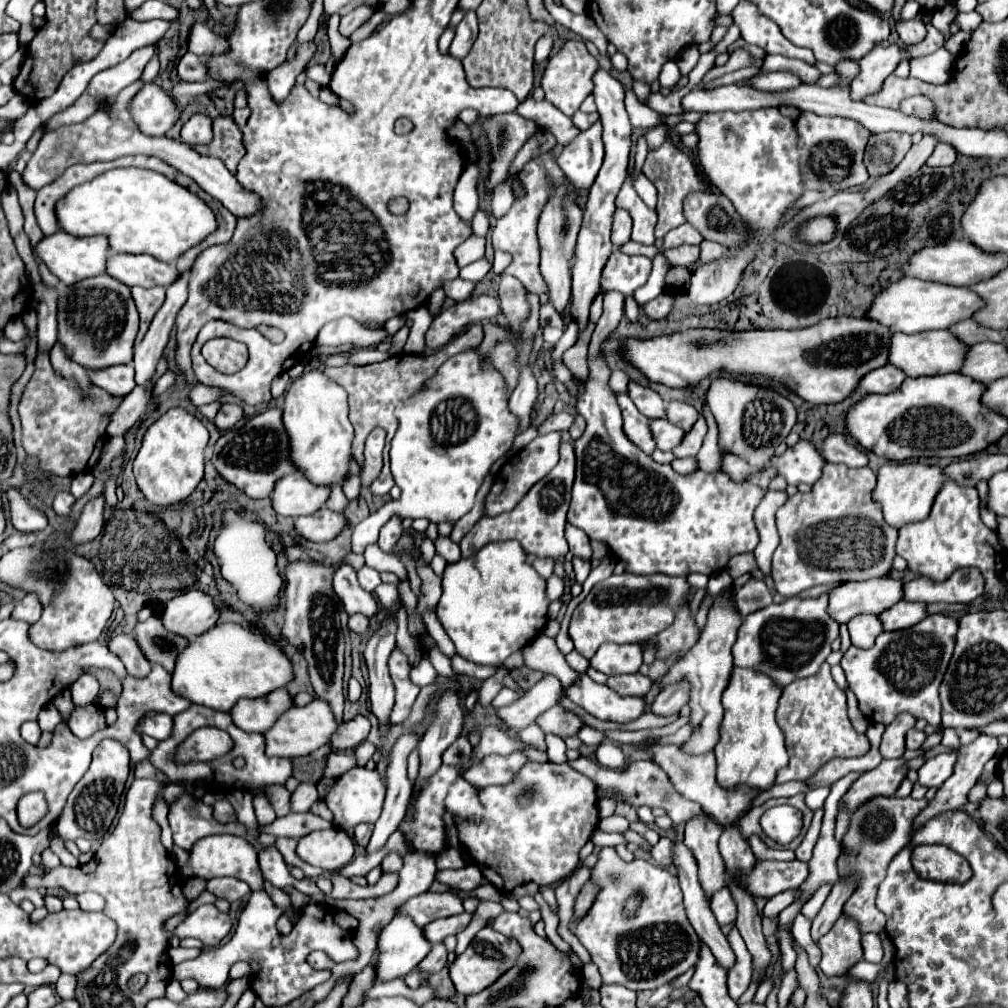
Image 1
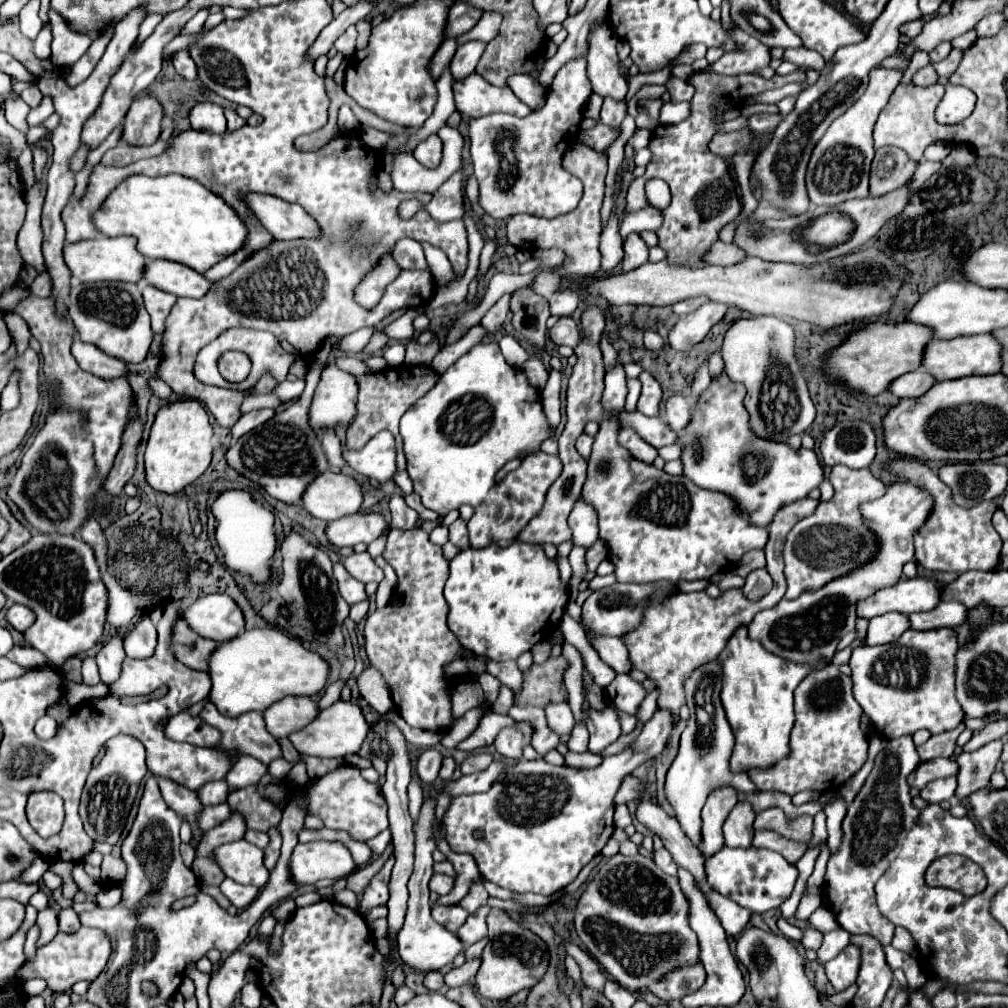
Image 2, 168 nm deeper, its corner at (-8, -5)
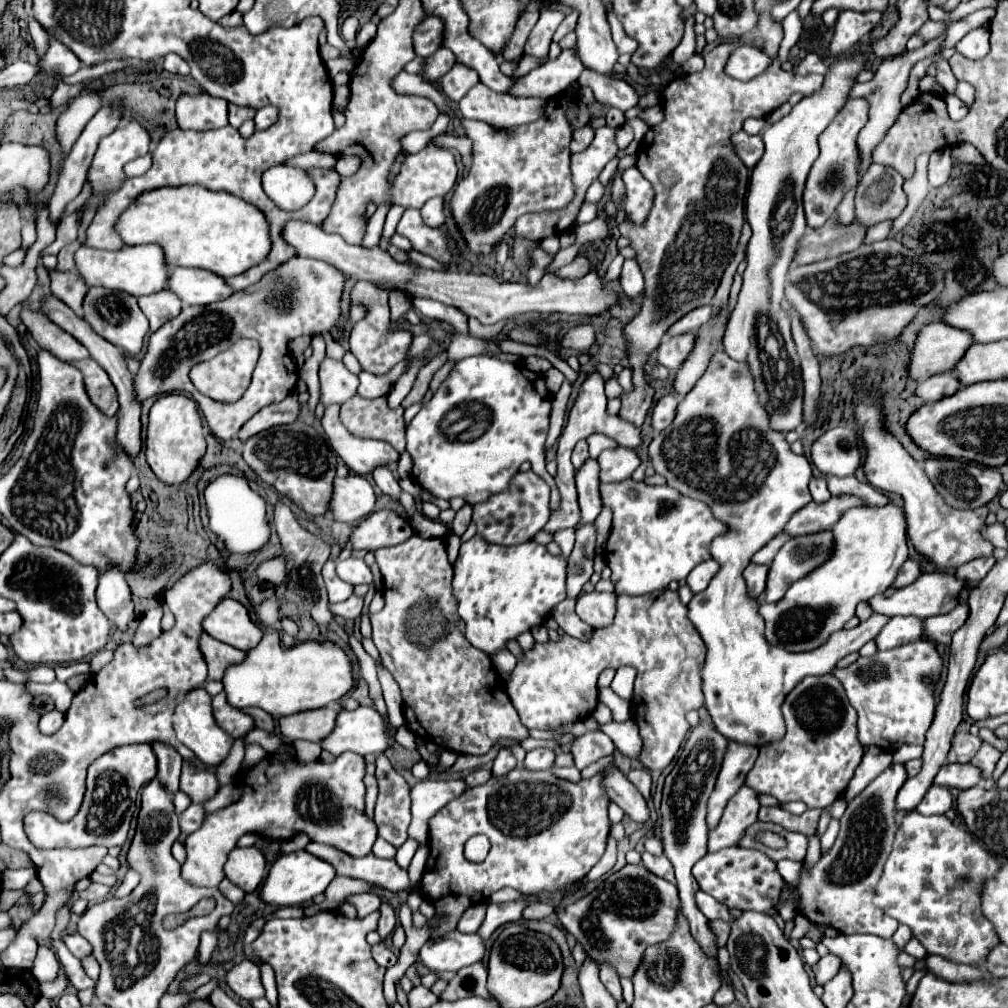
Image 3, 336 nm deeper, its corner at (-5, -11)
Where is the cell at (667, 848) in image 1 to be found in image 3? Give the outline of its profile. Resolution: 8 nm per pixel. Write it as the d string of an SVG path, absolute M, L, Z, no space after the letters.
M643 852L643 866L653 872L659 878L665 878L669 882L675 882L673 870L671 870L671 862L665 856L653 856L649 852Z

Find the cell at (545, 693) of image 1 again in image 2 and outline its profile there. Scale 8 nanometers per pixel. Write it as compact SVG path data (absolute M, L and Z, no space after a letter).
M518 724L514 728L504 728L496 740L494 740L494 748L510 760L520 760L522 758L522 748L526 744L530 744L532 738L532 726L530 724Z

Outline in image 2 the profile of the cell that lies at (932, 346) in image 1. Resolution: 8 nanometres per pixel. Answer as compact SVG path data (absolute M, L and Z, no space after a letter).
M978 334L978 336L958 336L952 340L932 340L926 346L922 368L930 372L938 382L942 380L956 380L964 376L984 376L984 374L998 374L1002 368L1002 346L994 340L992 334Z

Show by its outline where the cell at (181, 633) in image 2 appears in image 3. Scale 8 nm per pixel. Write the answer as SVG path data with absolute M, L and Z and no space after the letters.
M201 634L199 638L199 650L203 654L203 660L207 662L209 668L209 680L221 680L223 670L235 662L243 660L243 650L235 650L207 634Z

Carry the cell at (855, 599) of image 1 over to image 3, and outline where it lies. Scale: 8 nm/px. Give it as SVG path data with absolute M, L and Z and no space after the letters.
M929 572L929 574L921 574L913 584L905 586L905 588L891 588L887 590L887 594L879 594L875 598L869 600L869 606L873 608L875 614L883 614L883 616L917 616L917 618L929 618L929 616L939 616L939 614L947 614L957 606L957 598L959 598L959 590L965 586L965 582L957 580L953 574L945 574L945 572Z

